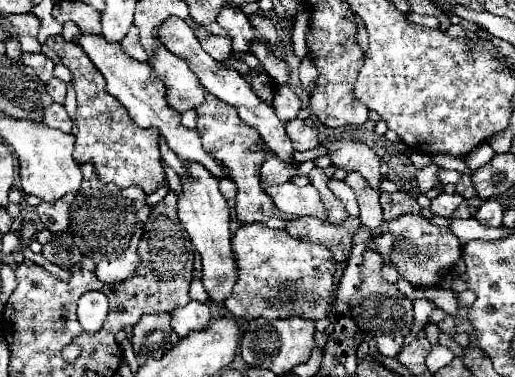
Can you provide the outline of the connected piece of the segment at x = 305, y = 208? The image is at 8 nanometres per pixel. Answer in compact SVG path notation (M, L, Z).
M286 181L280 185L268 187L268 193L272 195L276 207L280 211L284 211L286 215L312 215L318 219L320 217L326 219L324 205L322 205L320 195L314 189L314 185L298 187L292 181Z

